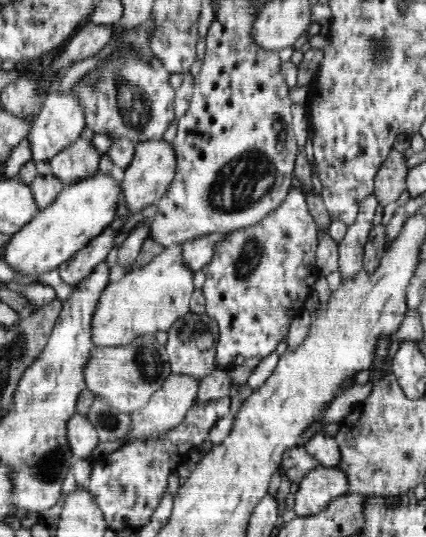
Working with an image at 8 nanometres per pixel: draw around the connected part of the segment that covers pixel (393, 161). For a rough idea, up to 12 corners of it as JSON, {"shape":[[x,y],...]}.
{"shape":[[390,149],[373,194],[386,207],[400,199],[409,173],[404,154]]}

